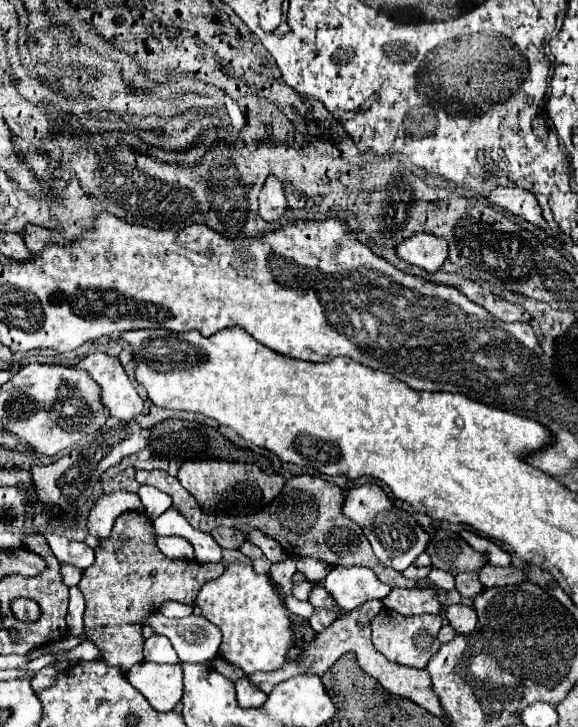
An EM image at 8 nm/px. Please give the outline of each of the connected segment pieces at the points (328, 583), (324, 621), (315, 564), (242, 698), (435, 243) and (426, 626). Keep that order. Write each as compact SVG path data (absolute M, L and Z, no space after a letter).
M334 568L324 578L326 592L334 598L340 612L352 612L368 600L384 600L390 594L390 586L382 584L370 568Z
M314 610L314 614L310 616L310 626L315 632L326 630L340 614L336 614L336 610Z
M298 558L296 566L308 580L314 580L314 582L322 582L322 578L332 570L332 566L324 564L322 560L312 560L312 558Z
M240 678L240 680L234 682L234 686L236 686L238 704L242 708L260 708L260 706L264 706L268 696L254 682L250 682L248 678Z
M412 234L408 240L396 246L398 258L420 266L428 272L436 272L448 258L448 244L444 238L432 234Z
M382 608L382 612L372 620L372 644L388 660L412 666L426 668L434 652L440 648L438 630L442 628L442 616L438 614L420 614L420 616L400 616L394 610Z

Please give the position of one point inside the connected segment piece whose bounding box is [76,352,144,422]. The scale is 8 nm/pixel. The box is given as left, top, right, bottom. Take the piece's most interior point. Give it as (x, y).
(123, 402)

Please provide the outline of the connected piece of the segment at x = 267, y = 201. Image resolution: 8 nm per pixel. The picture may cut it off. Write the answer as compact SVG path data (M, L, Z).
M268 176L262 190L260 190L260 196L258 196L258 212L260 216L270 222L270 220L278 220L282 216L282 212L286 210L286 196L284 196L284 188L282 188L282 182L276 178L276 176Z

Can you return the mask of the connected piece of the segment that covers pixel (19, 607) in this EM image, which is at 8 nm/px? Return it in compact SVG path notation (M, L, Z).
M18 598L12 602L12 614L22 622L36 622L40 618L40 606L34 600Z

